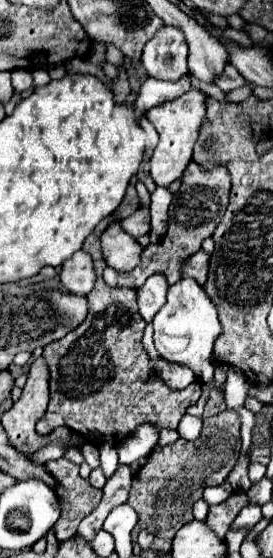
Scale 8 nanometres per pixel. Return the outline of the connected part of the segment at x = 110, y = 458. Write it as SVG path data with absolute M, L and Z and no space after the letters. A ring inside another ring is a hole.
M102 444L100 446L100 468L106 478L112 478L118 466L118 452L112 444Z

